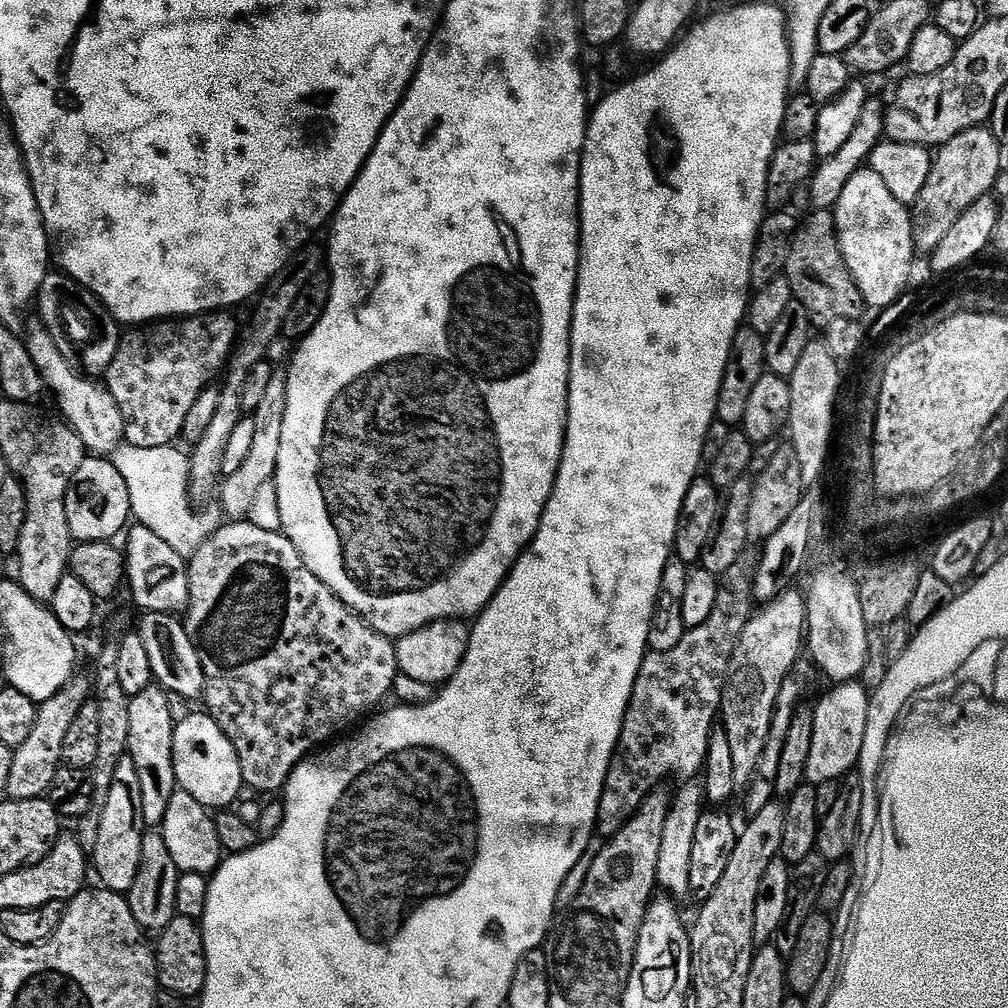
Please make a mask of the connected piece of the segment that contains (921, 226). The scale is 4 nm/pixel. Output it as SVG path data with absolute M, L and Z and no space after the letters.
M988 126L971 128L950 138L950 142L939 145L932 173L914 212L918 244L923 251L925 248L925 253L931 254L936 249L938 242L942 242L946 234L950 234L954 222L958 222L958 218L962 218L962 214L966 214L966 210L970 210L970 206L978 202L978 198L989 195L995 189L996 179L1002 171L1000 152L1002 146Z

